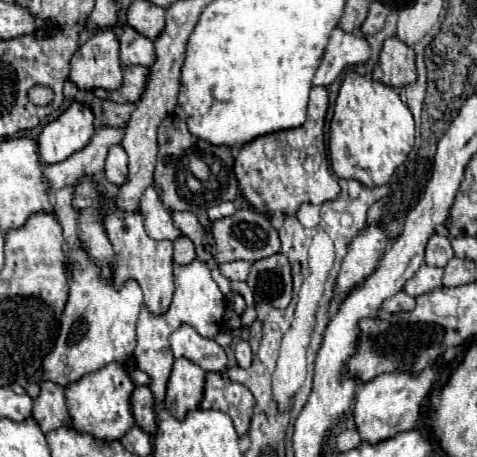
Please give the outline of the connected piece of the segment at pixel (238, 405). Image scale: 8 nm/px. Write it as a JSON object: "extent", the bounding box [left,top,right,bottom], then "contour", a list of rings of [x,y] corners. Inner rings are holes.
{"extent":[200,373,254,437],"contour":[[[208,373],[200,407],[218,409],[230,415],[238,435],[242,437],[250,427],[250,419],[254,411],[254,397],[244,385],[226,381],[222,379],[220,373]]]}

